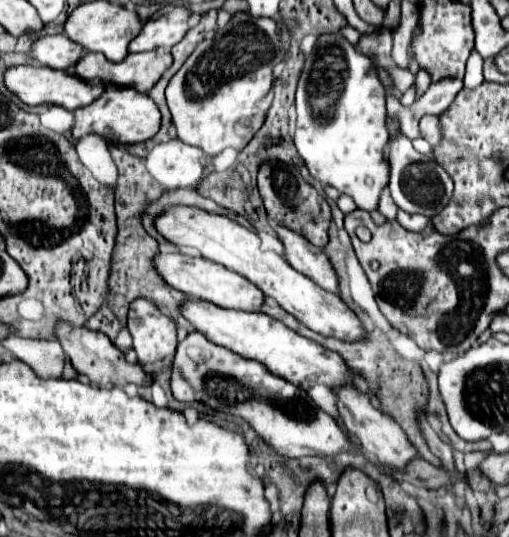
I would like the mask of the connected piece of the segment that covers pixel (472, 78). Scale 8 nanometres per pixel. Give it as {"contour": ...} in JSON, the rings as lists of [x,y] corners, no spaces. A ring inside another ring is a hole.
{"contour":[[[473,50],[473,54],[469,56],[463,82],[465,82],[465,88],[477,88],[483,82],[483,58],[481,54],[477,54],[477,50]]]}

